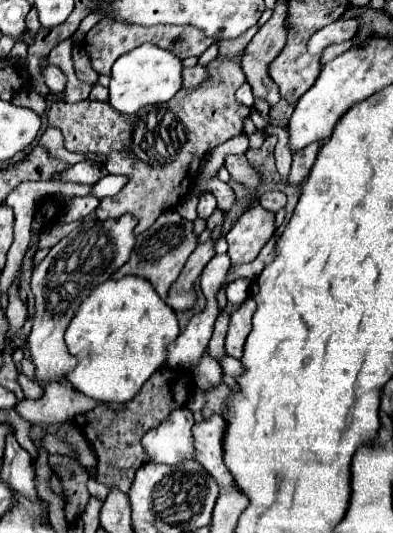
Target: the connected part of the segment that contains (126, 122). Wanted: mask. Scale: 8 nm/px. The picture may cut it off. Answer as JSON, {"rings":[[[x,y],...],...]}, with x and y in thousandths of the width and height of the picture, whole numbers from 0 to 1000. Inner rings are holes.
{"rings":[[[621,99],[595,103],[595,107],[550,107],[545,114],[529,118],[529,148],[514,159],[504,159],[499,167],[463,167],[463,171],[453,171],[453,178],[443,178],[443,186],[433,186],[412,197],[361,201],[361,208],[351,208],[341,216],[305,216],[300,208],[275,201],[275,193],[229,189],[229,186],[204,189],[204,193],[168,193],[168,189],[132,193],[132,201],[122,208],[122,231],[158,246],[173,283],[260,287],[275,295],[270,317],[280,325],[331,332],[331,347],[321,347],[300,366],[254,373],[254,385],[244,388],[249,411],[265,415],[265,411],[290,411],[300,403],[331,400],[331,403],[351,403],[351,415],[356,415],[346,426],[346,437],[372,433],[397,415],[397,407],[407,400],[443,388],[458,377],[458,366],[478,362],[494,306],[504,317],[524,283],[534,283],[539,276],[616,250],[621,223],[636,212],[636,205],[626,197],[606,193],[595,182],[601,167],[626,152],[626,144],[616,141],[616,103]]]}

